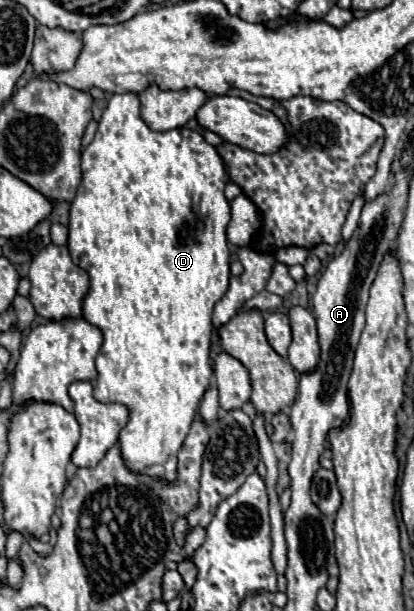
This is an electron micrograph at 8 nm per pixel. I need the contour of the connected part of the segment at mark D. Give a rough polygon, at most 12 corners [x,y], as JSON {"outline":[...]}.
{"outline":[[114,94],[68,250],[94,398],[172,484],[228,290],[226,170]]}

